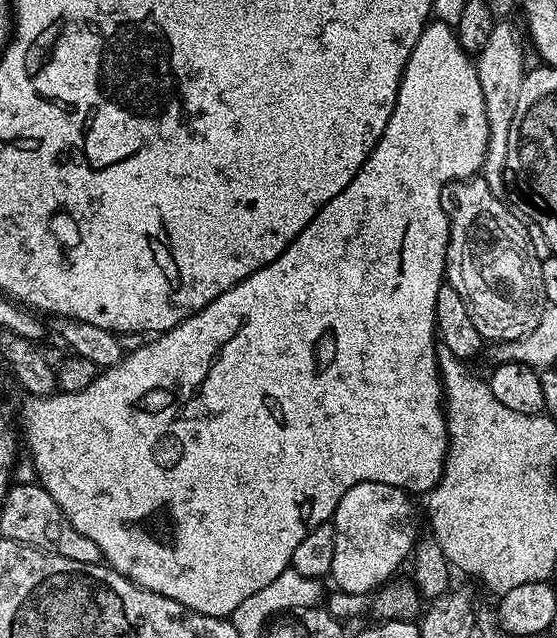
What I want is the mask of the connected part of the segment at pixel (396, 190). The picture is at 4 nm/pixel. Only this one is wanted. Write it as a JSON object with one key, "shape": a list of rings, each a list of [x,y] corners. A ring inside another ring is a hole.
{"shape":[[[434,20],[425,26],[425,30],[419,35],[419,43],[415,43],[415,47],[407,59],[405,70],[401,76],[401,86],[395,99],[395,107],[391,111],[391,119],[387,123],[379,143],[373,148],[373,154],[365,160],[363,167],[359,167],[355,179],[351,179],[351,183],[347,183],[347,187],[343,187],[343,191],[339,195],[335,195],[335,199],[328,201],[317,212],[315,219],[311,219],[311,223],[307,223],[307,227],[303,227],[301,234],[282,251],[279,259],[275,259],[267,267],[255,271],[235,287],[223,291],[223,295],[219,295],[210,305],[200,309],[194,317],[188,317],[177,328],[169,329],[163,334],[146,340],[145,345],[139,347],[138,350],[126,352],[119,364],[102,368],[96,379],[91,383],[91,387],[83,387],[83,391],[75,391],[74,393],[58,391],[52,397],[26,396],[24,398],[25,402],[21,405],[21,429],[19,425],[19,433],[23,438],[24,448],[25,445],[29,448],[27,457],[34,463],[34,469],[37,472],[36,480],[48,491],[51,499],[55,499],[55,503],[59,503],[59,507],[65,518],[71,523],[71,527],[75,527],[75,531],[79,531],[79,535],[87,535],[87,539],[92,539],[95,542],[95,547],[99,547],[104,564],[108,565],[110,569],[114,569],[119,575],[131,579],[139,587],[155,591],[167,599],[175,599],[191,611],[229,619],[232,618],[235,607],[239,607],[239,603],[243,603],[243,599],[255,595],[255,591],[267,587],[267,583],[271,583],[271,579],[275,579],[275,575],[279,575],[285,569],[290,568],[295,547],[299,547],[299,543],[303,543],[303,539],[307,539],[307,535],[311,535],[311,531],[315,531],[315,527],[326,524],[332,518],[333,512],[337,510],[339,499],[343,499],[343,495],[347,495],[347,491],[351,491],[351,487],[355,487],[360,481],[387,483],[391,487],[399,487],[405,490],[410,495],[416,495],[416,493],[428,494],[429,490],[434,489],[441,482],[441,476],[445,470],[445,456],[449,450],[449,428],[445,422],[441,372],[437,366],[439,338],[437,335],[437,320],[435,319],[435,303],[439,299],[439,287],[443,284],[445,252],[449,246],[447,240],[449,227],[448,224],[443,223],[441,212],[441,189],[448,181],[463,181],[478,176],[485,163],[488,142],[487,107],[483,103],[483,87],[479,87],[479,75],[477,74],[474,58],[466,53],[465,48],[459,43],[452,24]]]}

